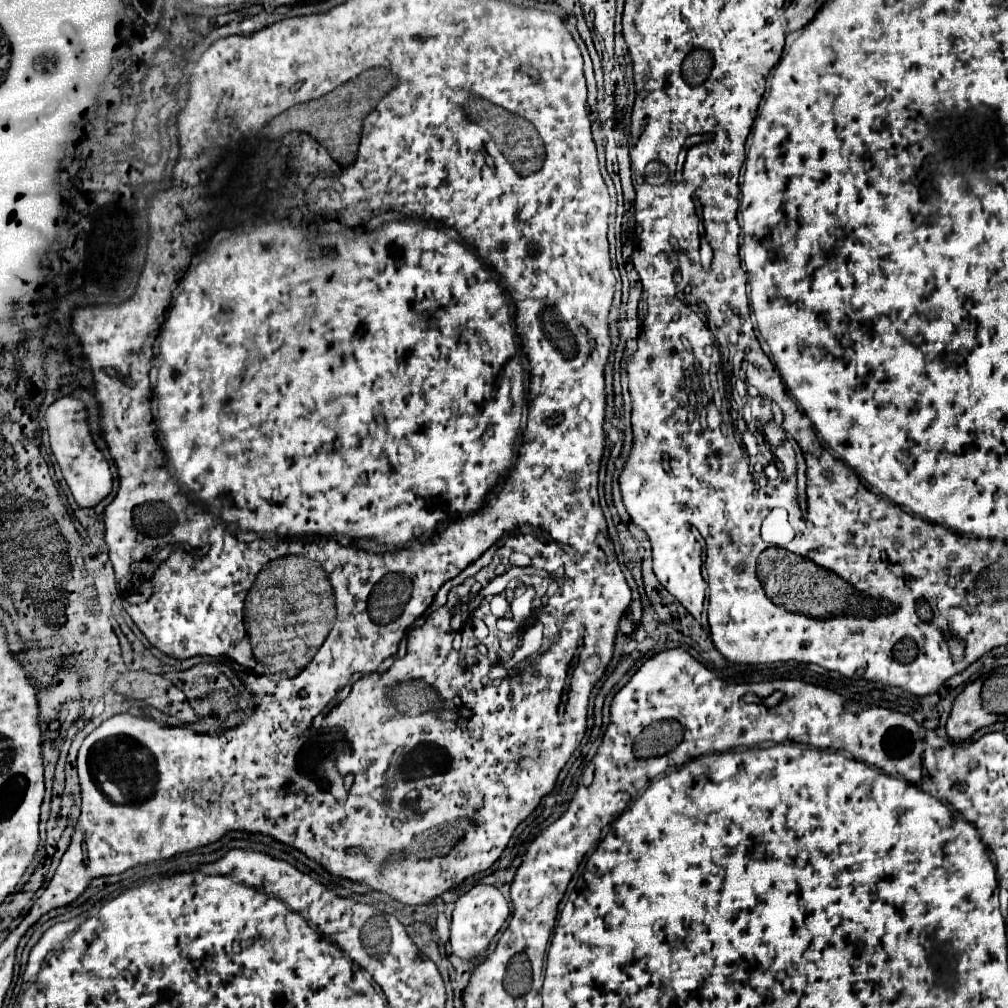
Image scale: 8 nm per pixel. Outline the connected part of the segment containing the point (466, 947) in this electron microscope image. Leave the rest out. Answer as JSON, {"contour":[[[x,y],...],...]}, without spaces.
{"contour":[[[475,885],[471,891],[461,895],[455,903],[455,909],[452,912],[450,928],[450,944],[453,949],[453,955],[459,959],[471,961],[479,955],[483,955],[489,947],[489,941],[495,937],[495,933],[503,927],[505,919],[509,915],[509,907],[501,891],[493,885]]]}

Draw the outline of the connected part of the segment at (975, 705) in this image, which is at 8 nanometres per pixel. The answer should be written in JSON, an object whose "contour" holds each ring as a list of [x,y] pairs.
{"contour":[[[975,680],[975,683],[967,685],[955,699],[951,715],[947,719],[947,735],[953,741],[969,739],[975,731],[993,725],[993,713],[987,713],[983,709],[981,699],[981,687],[983,681]]]}

